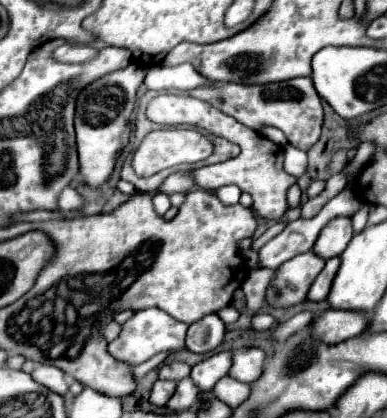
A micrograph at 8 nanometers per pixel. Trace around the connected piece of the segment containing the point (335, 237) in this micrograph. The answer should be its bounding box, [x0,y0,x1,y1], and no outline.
[312,218,354,260]

